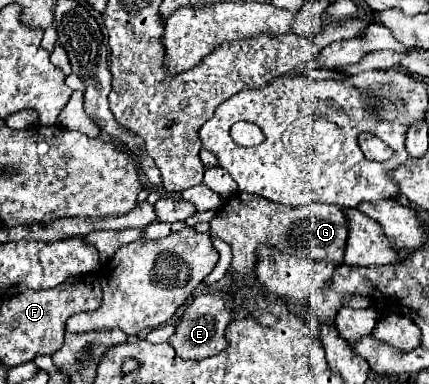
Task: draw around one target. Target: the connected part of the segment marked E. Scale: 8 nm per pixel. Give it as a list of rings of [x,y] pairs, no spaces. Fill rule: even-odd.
[[[222,292],[200,294],[194,298],[194,302],[182,314],[180,324],[176,326],[176,332],[170,336],[168,344],[176,350],[176,354],[180,358],[186,358],[186,360],[202,360],[202,358],[216,356],[228,346],[228,342],[224,338],[224,330],[230,324],[230,314],[232,314],[232,306],[230,306],[230,298],[226,294],[222,294]]]

